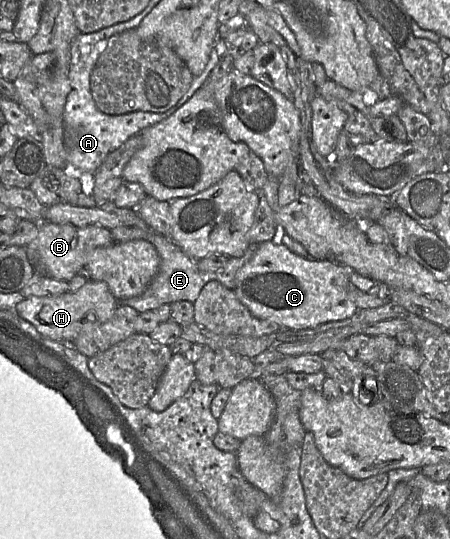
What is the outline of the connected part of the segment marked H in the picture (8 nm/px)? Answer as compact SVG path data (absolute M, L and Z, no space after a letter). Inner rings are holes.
M89 280L75 291L51 297L26 297L18 303L17 312L50 339L73 342L85 328L91 328L91 326L108 321L118 308L118 302L106 283Z

